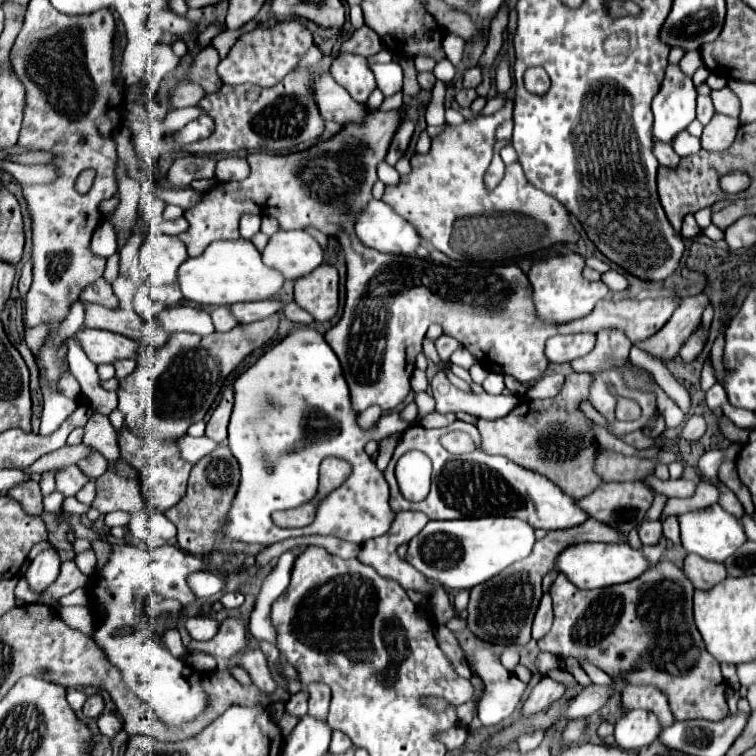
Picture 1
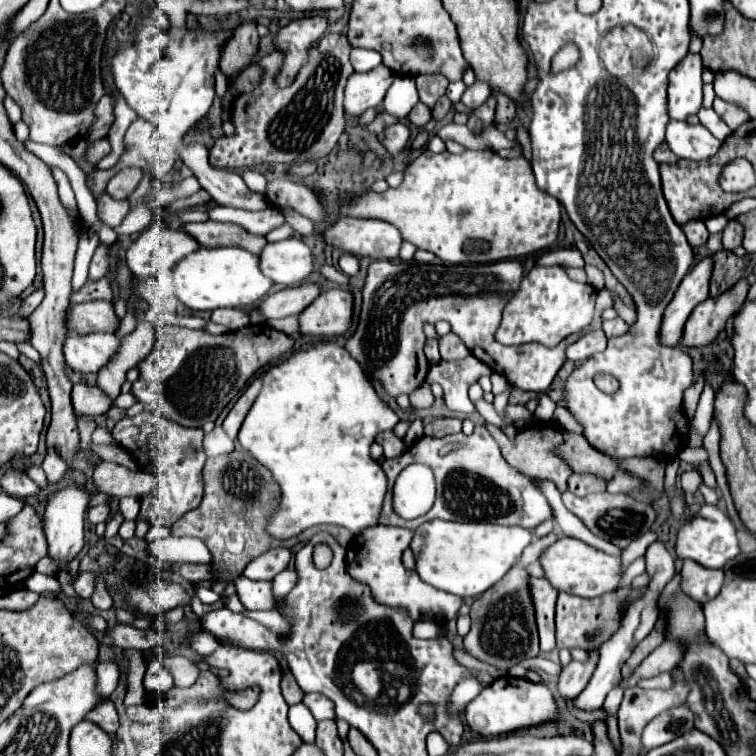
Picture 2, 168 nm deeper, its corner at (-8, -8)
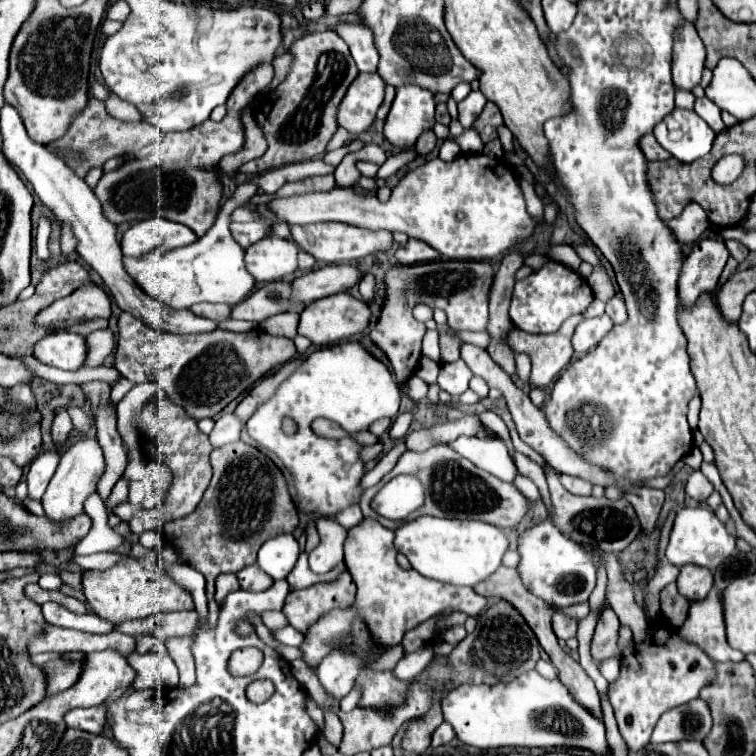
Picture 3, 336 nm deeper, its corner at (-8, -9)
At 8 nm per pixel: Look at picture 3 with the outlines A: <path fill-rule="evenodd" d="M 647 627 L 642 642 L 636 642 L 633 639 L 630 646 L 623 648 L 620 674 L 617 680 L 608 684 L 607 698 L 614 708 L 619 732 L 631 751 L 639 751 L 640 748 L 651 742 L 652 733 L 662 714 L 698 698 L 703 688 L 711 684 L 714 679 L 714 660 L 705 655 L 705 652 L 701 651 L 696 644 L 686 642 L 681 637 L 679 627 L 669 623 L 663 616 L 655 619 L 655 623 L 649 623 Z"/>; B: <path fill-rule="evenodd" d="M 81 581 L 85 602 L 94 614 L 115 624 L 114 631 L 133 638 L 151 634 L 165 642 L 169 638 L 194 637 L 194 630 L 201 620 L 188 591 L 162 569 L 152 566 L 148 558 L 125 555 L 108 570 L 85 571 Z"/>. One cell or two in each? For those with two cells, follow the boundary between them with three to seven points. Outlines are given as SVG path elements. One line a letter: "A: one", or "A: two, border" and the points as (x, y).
A: one
B: two, border (193, 609), (164, 612), (158, 615), (154, 614), (148, 617), (124, 620), (115, 624)

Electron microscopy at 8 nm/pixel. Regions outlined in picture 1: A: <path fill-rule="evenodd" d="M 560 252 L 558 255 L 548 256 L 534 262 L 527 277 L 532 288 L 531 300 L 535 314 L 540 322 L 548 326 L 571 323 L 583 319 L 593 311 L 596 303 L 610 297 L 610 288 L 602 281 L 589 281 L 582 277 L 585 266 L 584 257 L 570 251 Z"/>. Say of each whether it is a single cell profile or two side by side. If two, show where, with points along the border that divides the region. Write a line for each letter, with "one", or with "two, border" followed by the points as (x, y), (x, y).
A: one

